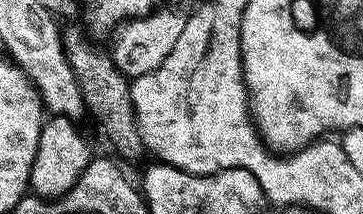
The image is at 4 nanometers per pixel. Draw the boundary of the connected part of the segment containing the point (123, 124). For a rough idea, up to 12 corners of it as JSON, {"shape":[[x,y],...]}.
{"shape":[[84,28],[60,36],[84,108],[122,162],[147,150],[130,82]]}

